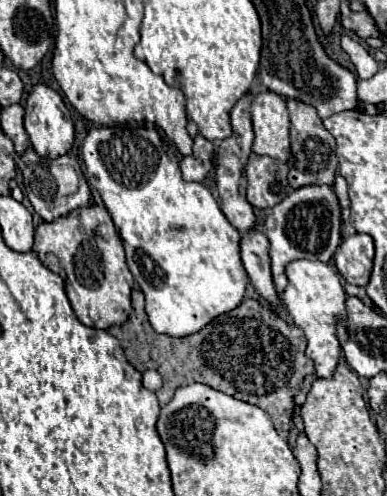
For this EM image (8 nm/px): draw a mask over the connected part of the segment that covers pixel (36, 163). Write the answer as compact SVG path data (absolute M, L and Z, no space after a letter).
M27 146L27 150L17 160L17 166L23 174L23 184L25 184L27 198L31 202L31 206L35 208L35 212L45 222L51 222L59 216L65 216L75 208L87 206L89 200L91 200L87 180L81 172L77 160L69 154L63 154L63 156L57 156L57 158L47 158L47 156L39 156L31 146Z

